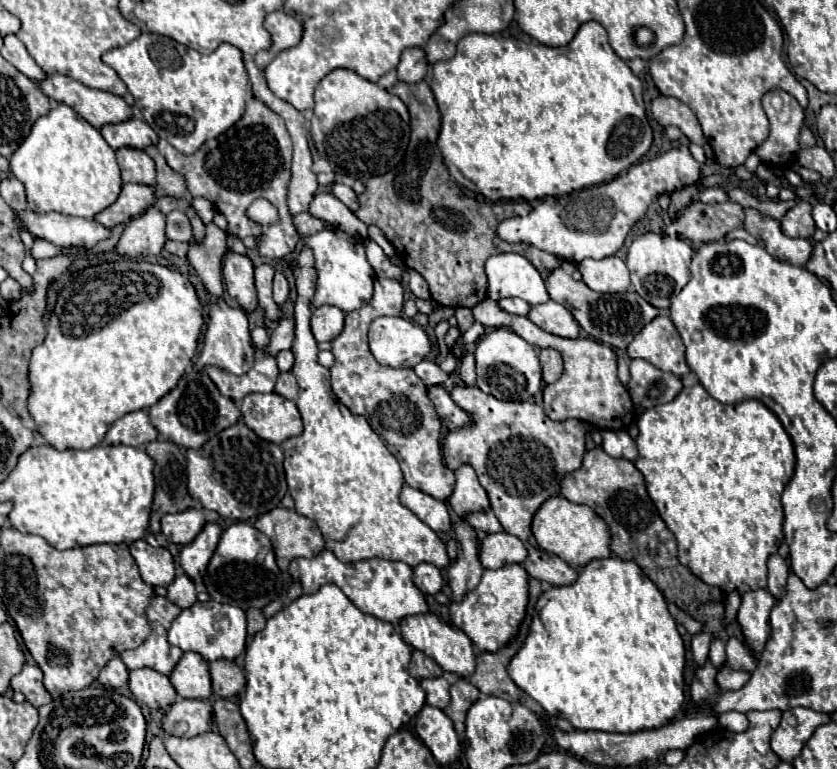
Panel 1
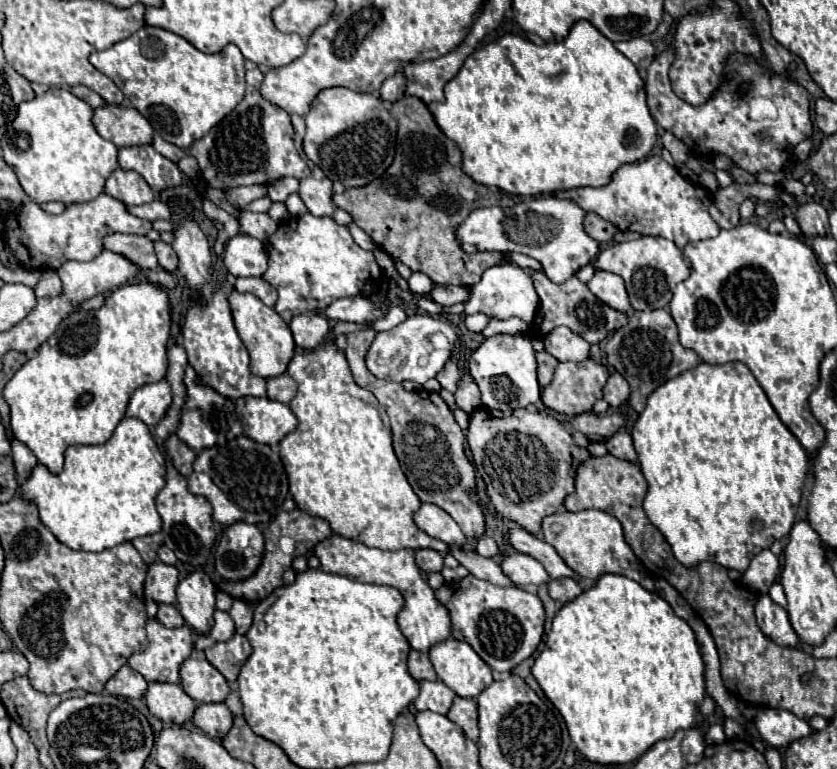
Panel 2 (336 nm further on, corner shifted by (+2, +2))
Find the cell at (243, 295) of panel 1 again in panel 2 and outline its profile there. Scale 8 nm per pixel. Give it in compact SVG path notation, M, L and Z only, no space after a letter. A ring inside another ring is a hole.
M235 288L229 292L229 304L239 338L243 340L251 356L251 372L261 378L273 378L287 372L287 366L295 356L295 340L293 334L289 332L289 326L281 320L281 316L273 308L257 300L257 296L247 292L237 292Z

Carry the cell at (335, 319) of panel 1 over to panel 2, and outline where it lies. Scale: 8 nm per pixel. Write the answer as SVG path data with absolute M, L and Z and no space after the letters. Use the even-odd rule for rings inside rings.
M315 312L299 314L291 320L289 328L293 332L297 346L313 350L325 340L325 336L329 332L329 320L321 314L315 314Z

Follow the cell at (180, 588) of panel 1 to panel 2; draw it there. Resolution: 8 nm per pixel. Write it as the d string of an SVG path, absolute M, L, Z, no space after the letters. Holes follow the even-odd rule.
M159 604L159 612L157 612L157 620L161 624L165 624L167 628L177 628L183 622L183 616L179 612L179 608L175 604Z

